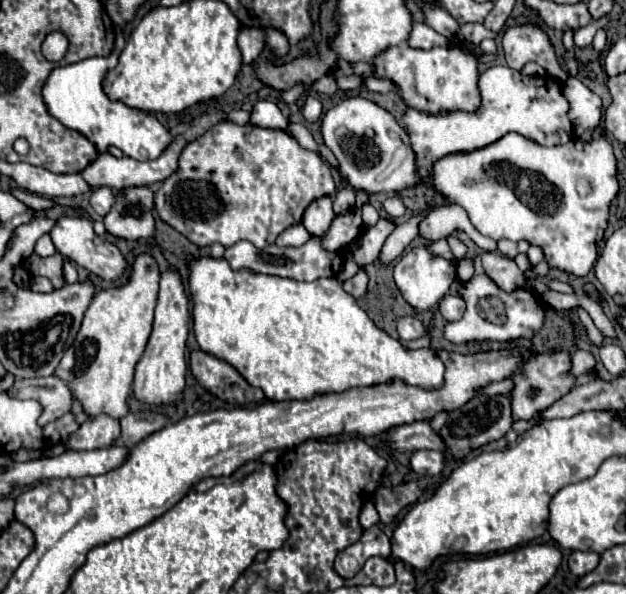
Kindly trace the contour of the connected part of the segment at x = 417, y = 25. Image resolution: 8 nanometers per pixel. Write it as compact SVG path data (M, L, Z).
M414 22L414 26L412 26L412 32L410 32L410 36L408 36L408 46L410 48L422 48L422 50L430 50L430 48L434 48L434 46L444 46L444 44L448 44L448 40L442 36L442 34L438 34L438 32L434 32L428 24L424 24L424 22Z

